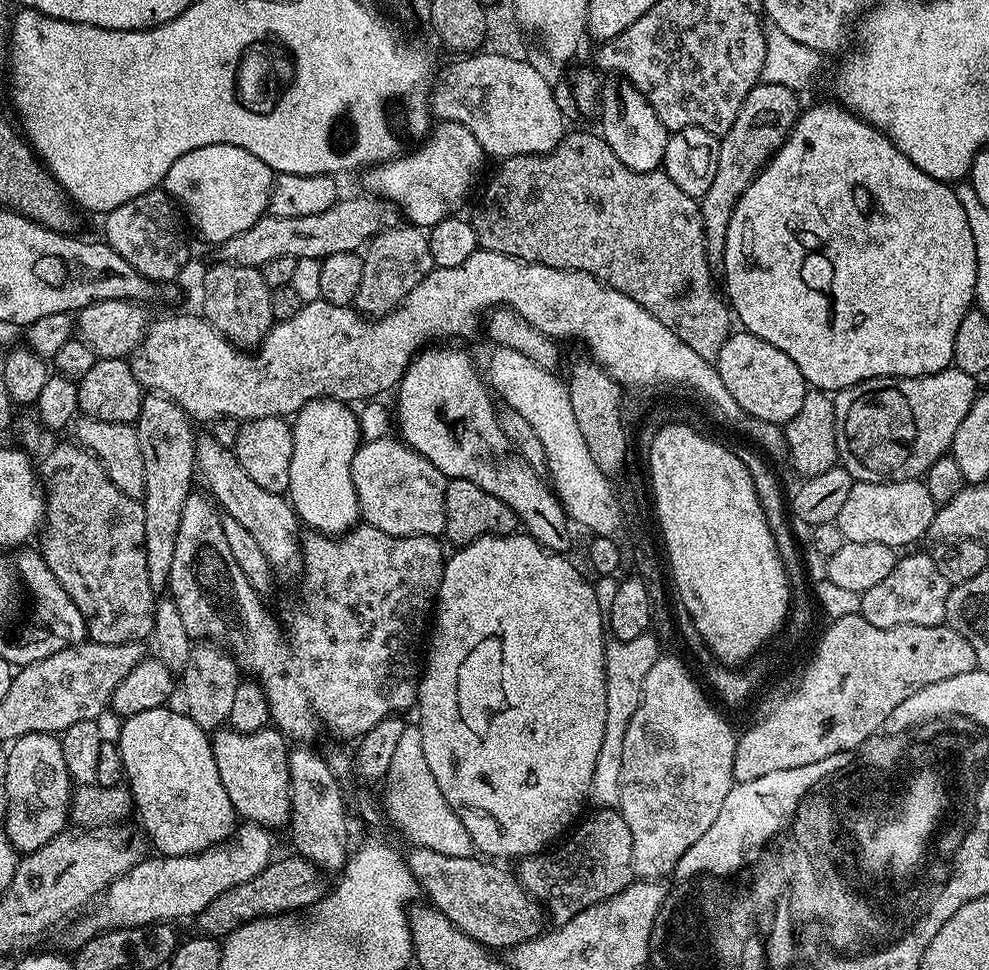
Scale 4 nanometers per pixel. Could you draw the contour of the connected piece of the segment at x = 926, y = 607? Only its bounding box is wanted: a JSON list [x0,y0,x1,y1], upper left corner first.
[859,552,950,628]

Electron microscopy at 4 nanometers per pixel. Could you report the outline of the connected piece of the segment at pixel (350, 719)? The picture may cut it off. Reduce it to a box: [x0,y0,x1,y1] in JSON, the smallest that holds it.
[168,490,446,742]

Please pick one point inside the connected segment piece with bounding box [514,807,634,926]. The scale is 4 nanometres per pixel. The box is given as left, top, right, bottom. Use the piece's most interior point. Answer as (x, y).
(595, 863)

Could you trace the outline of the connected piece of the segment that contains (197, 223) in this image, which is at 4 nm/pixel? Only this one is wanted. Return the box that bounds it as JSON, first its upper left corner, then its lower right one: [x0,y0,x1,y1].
[162,144,273,246]

